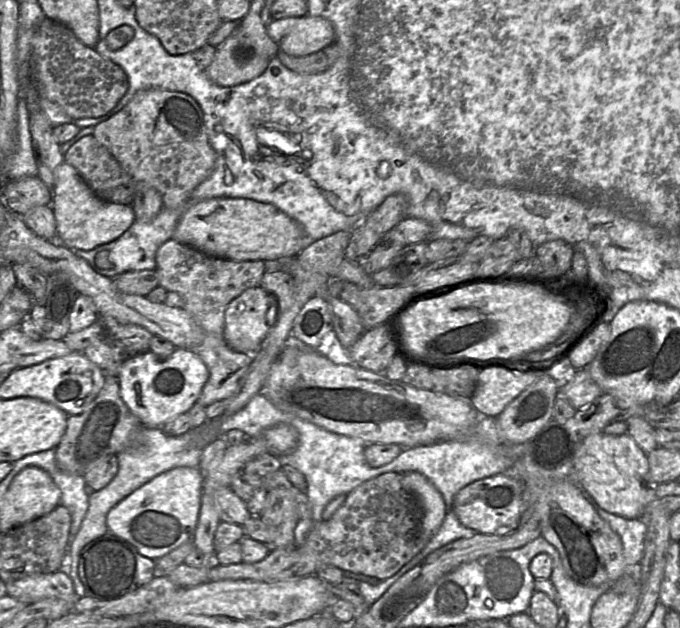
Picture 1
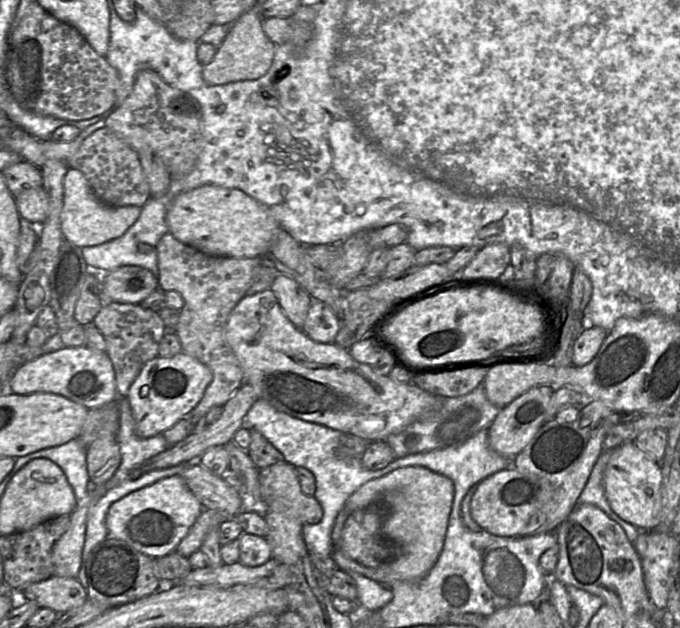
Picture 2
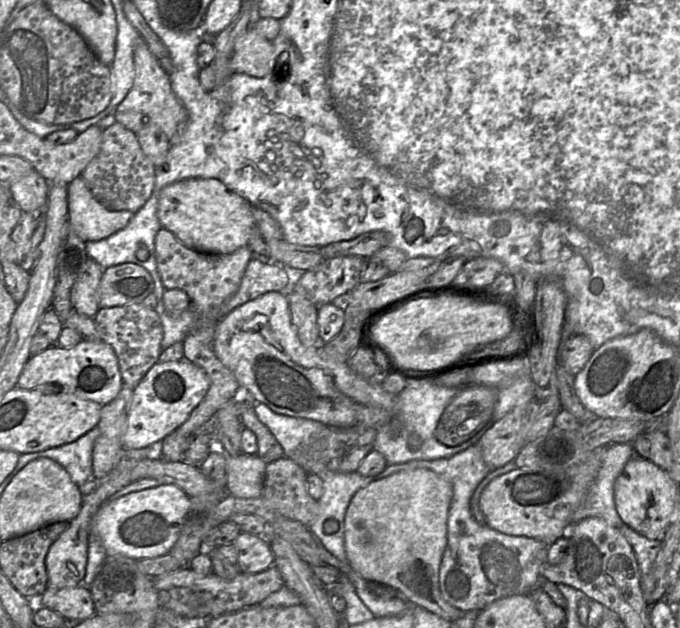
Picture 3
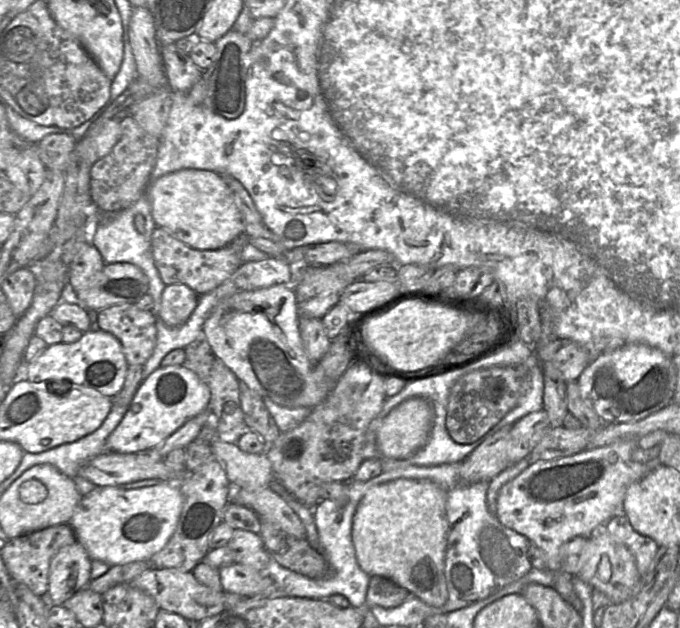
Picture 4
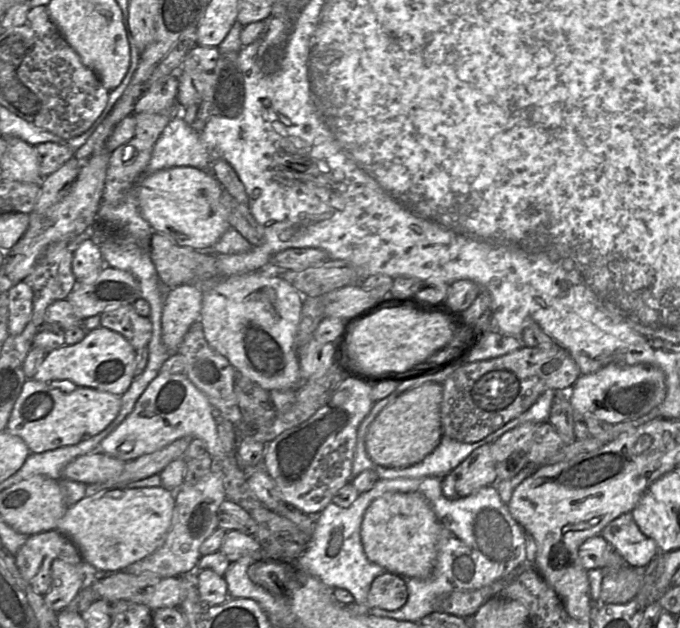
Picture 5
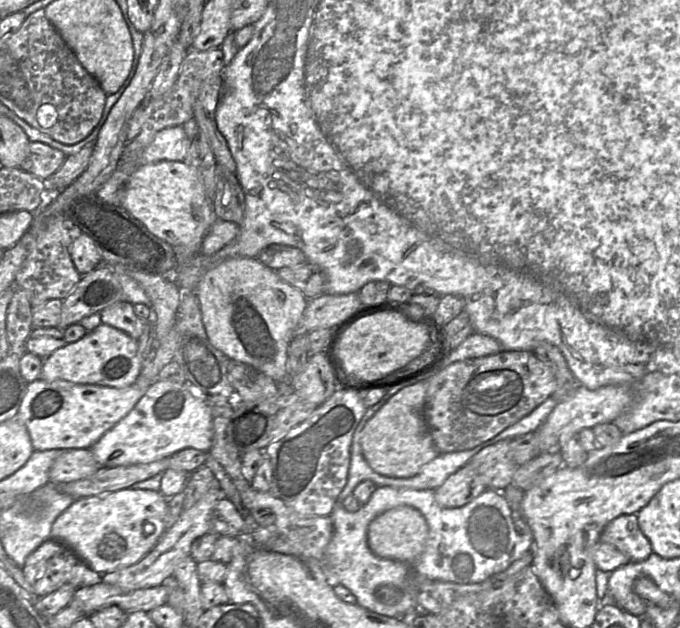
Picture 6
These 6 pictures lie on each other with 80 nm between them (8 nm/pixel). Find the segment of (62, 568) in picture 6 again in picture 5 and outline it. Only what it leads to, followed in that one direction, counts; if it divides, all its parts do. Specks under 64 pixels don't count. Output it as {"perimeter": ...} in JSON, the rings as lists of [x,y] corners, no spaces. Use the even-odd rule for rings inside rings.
{"perimeter":[[[57,529],[30,535],[14,558],[22,577],[42,596],[51,588],[51,565],[55,559],[72,564],[83,562],[77,546]]]}

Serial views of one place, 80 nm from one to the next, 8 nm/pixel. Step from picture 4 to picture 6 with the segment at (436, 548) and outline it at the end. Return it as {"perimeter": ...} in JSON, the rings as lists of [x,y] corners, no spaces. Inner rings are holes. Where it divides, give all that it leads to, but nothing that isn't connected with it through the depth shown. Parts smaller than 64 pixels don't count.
{"perimeter":[[[398,506],[378,515],[369,524],[367,543],[378,557],[410,563],[423,552],[428,533],[428,524],[420,511],[410,506]]]}

